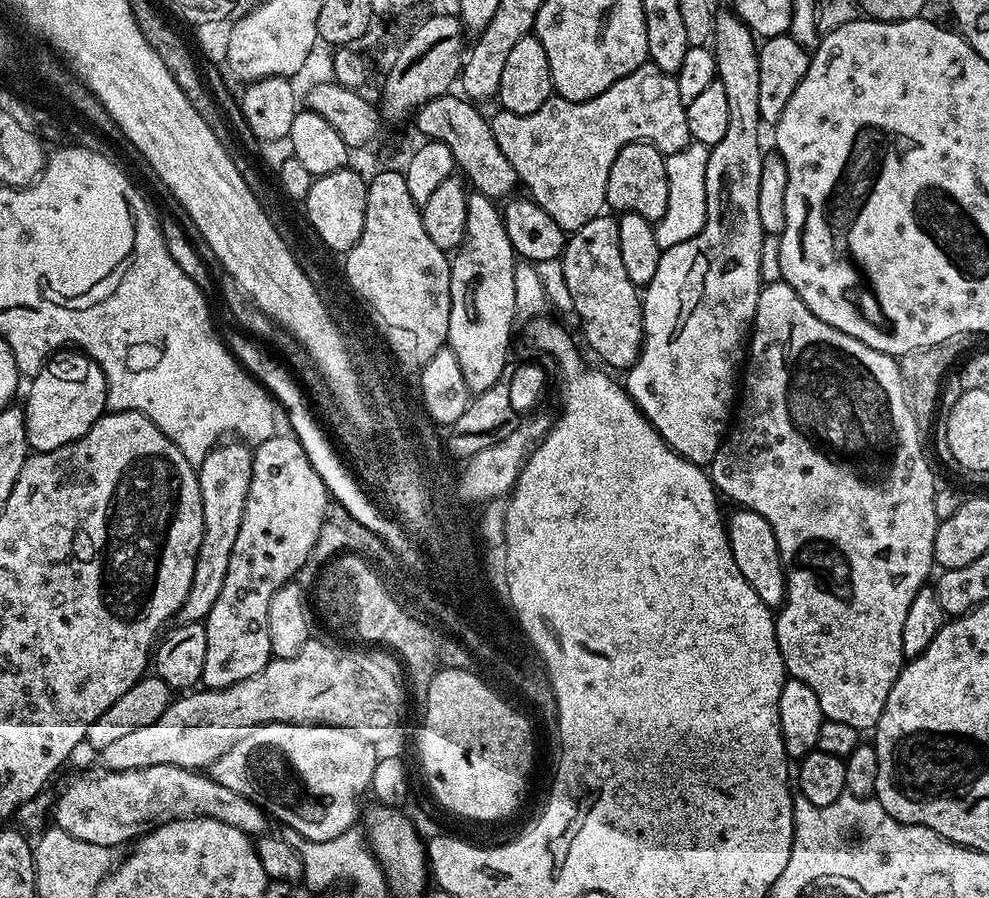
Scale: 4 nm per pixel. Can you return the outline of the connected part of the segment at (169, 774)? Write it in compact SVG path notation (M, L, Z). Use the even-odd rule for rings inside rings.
M150 766L122 772L101 771L101 776L76 776L54 800L55 827L94 842L98 846L115 849L116 844L135 841L149 829L192 816L209 816L226 822L249 834L260 834L270 823L269 817L255 799L234 794L226 786L216 783L211 775L200 770L178 766Z

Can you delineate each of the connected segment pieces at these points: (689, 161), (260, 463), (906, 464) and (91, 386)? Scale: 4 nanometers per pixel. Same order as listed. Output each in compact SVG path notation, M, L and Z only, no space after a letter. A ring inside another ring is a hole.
M689 142L682 150L667 153L666 178L668 179L668 197L666 214L655 221L656 241L661 250L673 248L690 238L694 238L704 228L706 222L706 162L709 145Z
M277 434L255 445L250 490L246 494L242 526L238 526L234 554L230 554L230 570L226 570L226 582L222 582L222 594L214 601L214 610L202 622L206 630L206 666L200 679L205 689L229 688L269 667L273 659L268 629L272 596L285 584L295 581L319 540L329 507L330 495L322 478L292 434Z
M776 278L771 282L765 283L760 289L756 316L752 319L750 343L746 349L746 367L742 372L742 391L739 393L738 407L734 412L734 423L731 425L730 431L725 435L724 443L721 444L720 448L714 454L710 465L710 475L717 493L721 497L729 496L734 502L733 505L741 508L749 508L752 512L762 514L762 518L766 518L766 522L770 522L770 530L774 530L774 538L778 542L778 550L784 563L784 581L786 582L784 602L780 605L774 616L778 650L782 654L785 673L793 680L806 682L806 686L810 686L810 690L814 690L814 694L818 697L818 706L822 706L822 714L825 720L846 722L846 726L854 726L861 730L867 730L867 728L868 730L875 729L878 718L882 718L882 710L886 710L886 698L890 698L890 690L898 678L900 669L906 663L906 657L902 650L902 625L906 622L906 614L910 610L910 602L914 602L918 590L929 583L928 575L931 574L932 568L934 569L932 555L934 554L934 534L936 533L936 525L938 523L934 514L934 498L936 497L938 481L936 481L935 474L932 473L931 466L928 465L928 456L924 453L923 442L920 441L922 425L916 420L915 411L912 408L912 401L910 399L910 392L906 387L906 376L902 371L902 364L901 366L900 364L901 361L897 357L888 356L882 350L870 350L870 346L866 346L866 342L858 342L858 338L850 338L850 334L842 334L842 330L836 330L834 326L822 322L822 318L818 318L818 314L810 311L806 306L806 302L802 302L802 298L798 298L794 286L790 286L783 278Z
M76 350L53 355L44 369L31 377L29 384L32 385L28 388L28 401L23 401L22 407L28 447L32 452L49 452L74 443L108 408L108 383L104 372L98 362Z

